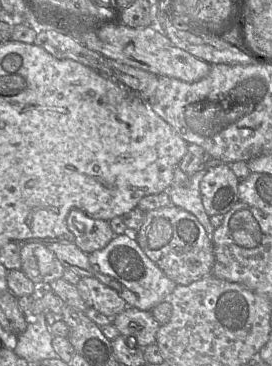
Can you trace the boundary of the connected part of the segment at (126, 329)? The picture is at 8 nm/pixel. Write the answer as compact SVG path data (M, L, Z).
M128 306L112 319L112 323L123 337L128 337L128 345L145 348L156 344L156 335L160 324L150 311Z

